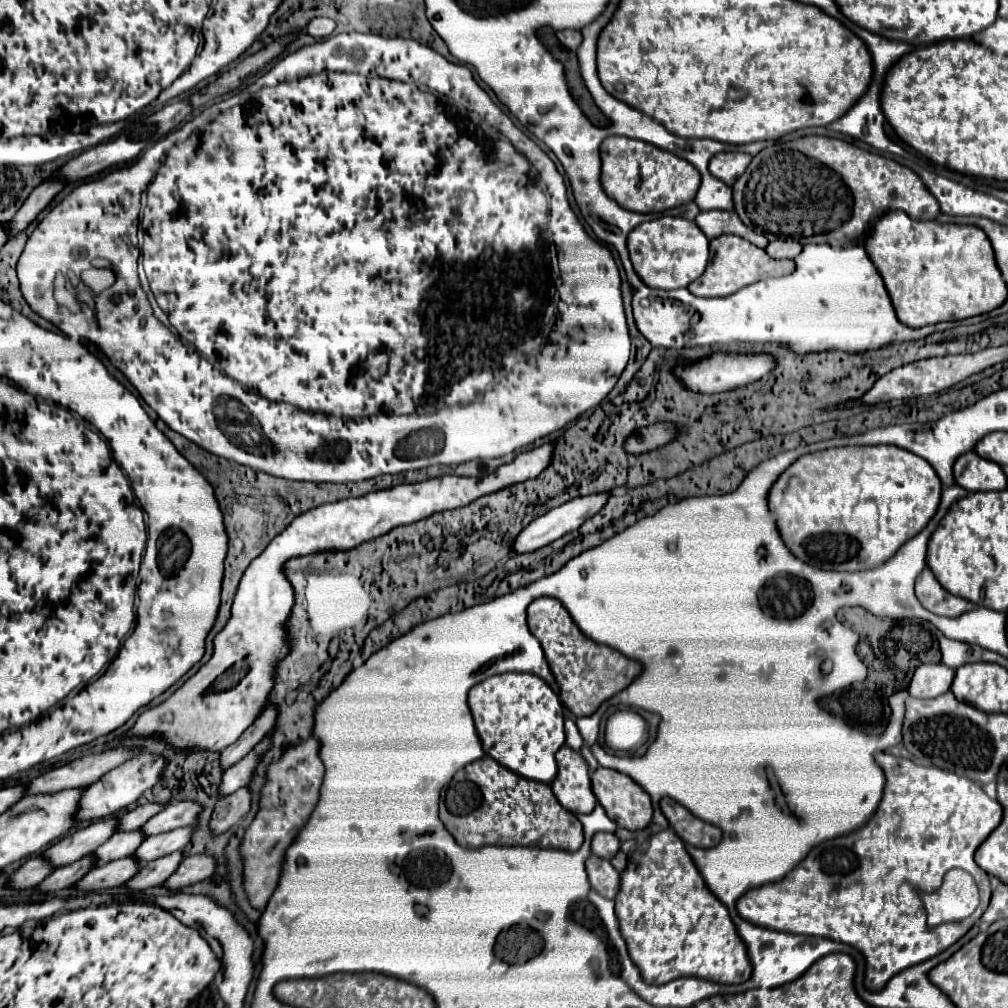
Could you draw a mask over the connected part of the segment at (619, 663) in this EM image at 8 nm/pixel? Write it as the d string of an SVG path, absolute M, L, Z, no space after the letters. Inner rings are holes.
M539 597L527 607L527 623L529 631L539 639L547 663L559 683L559 697L563 705L575 715L593 715L599 705L619 691L627 689L633 679L643 671L643 665L635 659L621 655L619 651L599 645L585 637L581 629L571 619L569 611L563 607L561 601L553 597Z

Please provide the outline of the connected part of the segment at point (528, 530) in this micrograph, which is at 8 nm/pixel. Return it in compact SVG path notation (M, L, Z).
M607 491L607 495L585 495L579 499L571 499L561 507L555 507L549 513L537 517L515 539L515 545L513 545L515 553L535 551L547 543L553 543L565 533L575 531L591 515L595 515L595 511L599 511L609 497L611 497L611 491Z

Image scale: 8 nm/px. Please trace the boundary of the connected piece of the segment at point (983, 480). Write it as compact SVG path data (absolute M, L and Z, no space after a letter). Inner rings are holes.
M975 451L961 455L953 467L955 483L967 491L1001 491L1007 489L1007 475L997 463L991 463Z

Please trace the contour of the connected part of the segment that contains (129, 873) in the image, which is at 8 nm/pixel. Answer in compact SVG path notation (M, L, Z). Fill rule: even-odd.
M131 855L131 857L123 857L111 863L103 863L95 869L89 871L89 875L85 875L81 881L77 881L77 887L83 891L99 891L99 889L107 889L107 887L115 887L115 885L123 885L129 879L133 879L141 869L141 861Z

